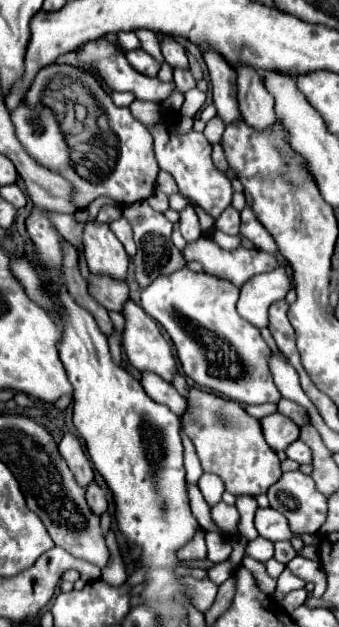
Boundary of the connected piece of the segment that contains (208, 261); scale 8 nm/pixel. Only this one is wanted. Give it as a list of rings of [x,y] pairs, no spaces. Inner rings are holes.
[[[204,236],[188,244],[182,250],[182,254],[186,262],[196,260],[204,266],[204,272],[218,278],[228,278],[234,286],[242,286],[248,278],[256,274],[264,274],[278,266],[278,258],[272,254],[244,246],[228,252],[222,250],[212,238],[204,238]]]

